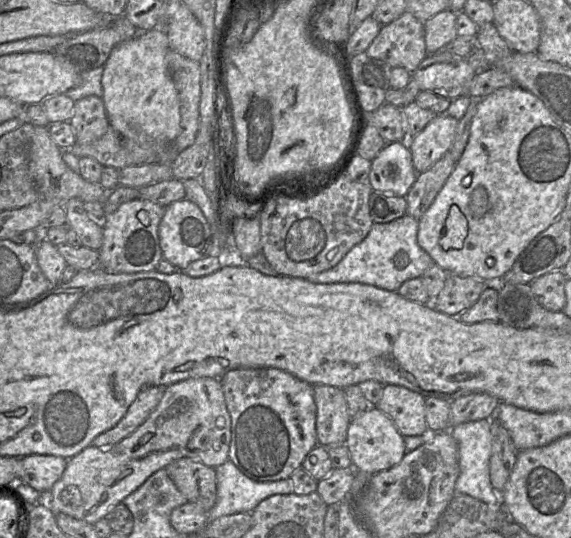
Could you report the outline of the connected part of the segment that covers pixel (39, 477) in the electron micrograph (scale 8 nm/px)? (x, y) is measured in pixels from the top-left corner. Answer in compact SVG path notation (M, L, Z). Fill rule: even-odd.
M33 454L20 458L21 473L18 481L42 493L48 493L58 481L67 464L61 456Z

